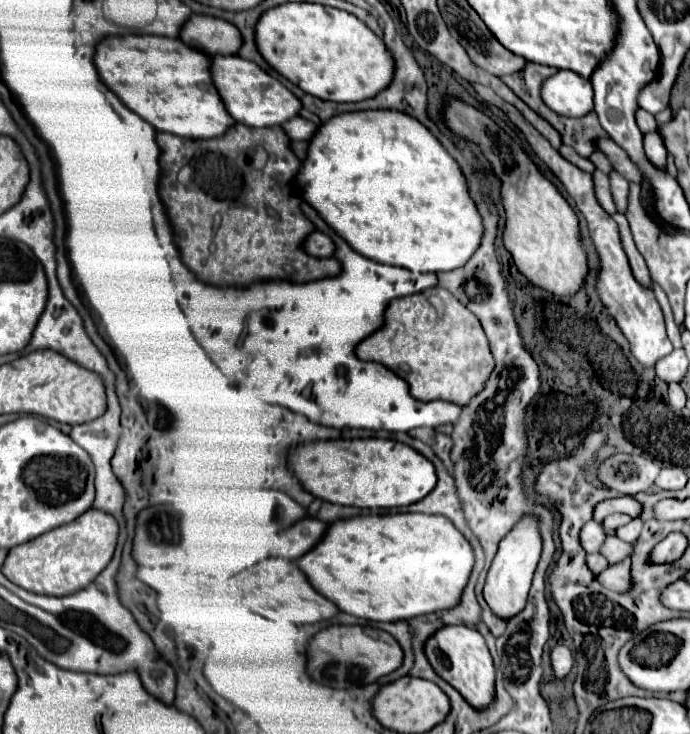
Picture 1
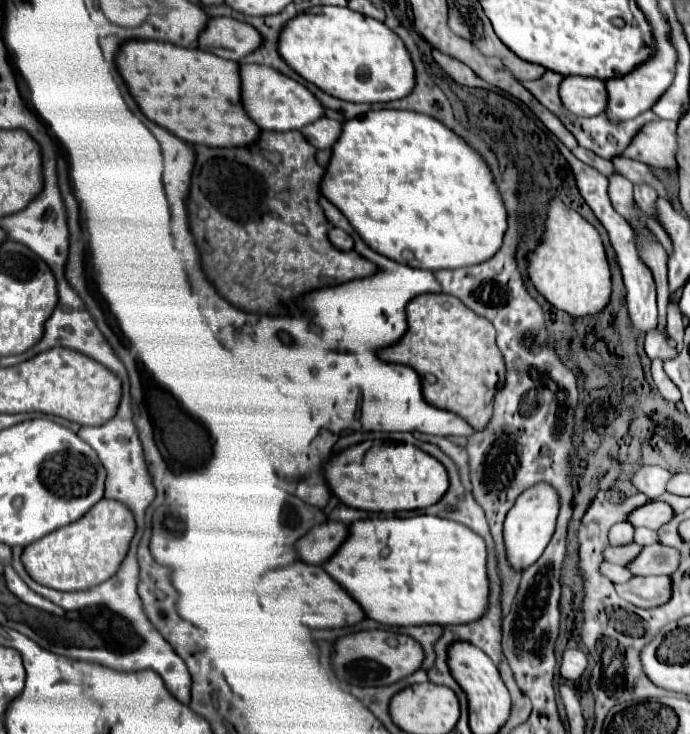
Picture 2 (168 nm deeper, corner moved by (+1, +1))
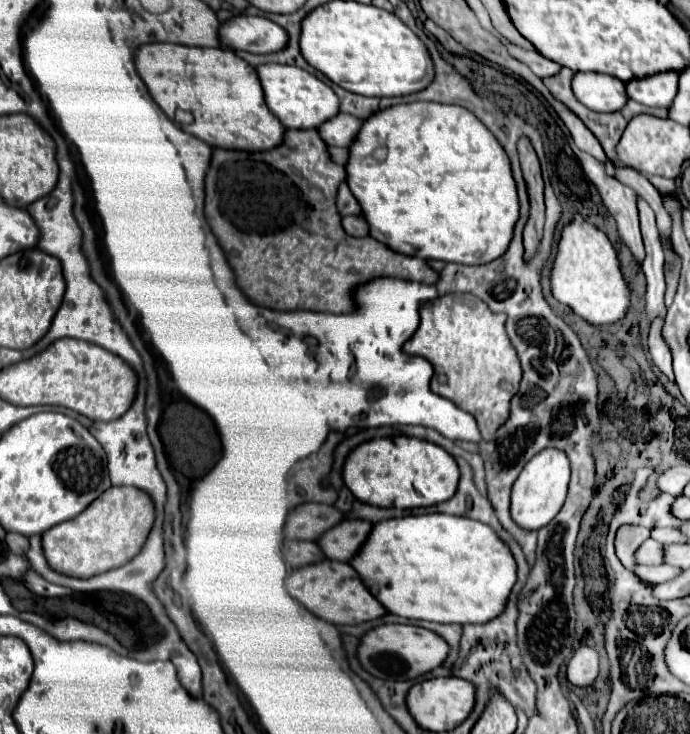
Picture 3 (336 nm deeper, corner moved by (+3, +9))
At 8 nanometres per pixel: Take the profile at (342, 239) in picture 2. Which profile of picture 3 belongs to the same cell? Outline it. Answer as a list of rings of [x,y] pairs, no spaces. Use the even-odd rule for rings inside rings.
[[[362,215],[360,217],[344,217],[342,219],[342,227],[352,237],[366,237],[368,235],[368,225],[362,219]]]

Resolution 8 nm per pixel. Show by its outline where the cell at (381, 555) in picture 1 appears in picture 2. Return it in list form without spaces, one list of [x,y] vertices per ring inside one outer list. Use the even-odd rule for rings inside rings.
[[[432,515],[366,519],[350,525],[350,535],[336,555],[322,567],[364,607],[366,617],[396,627],[408,625],[458,625],[478,621],[488,609],[486,543],[462,523]]]

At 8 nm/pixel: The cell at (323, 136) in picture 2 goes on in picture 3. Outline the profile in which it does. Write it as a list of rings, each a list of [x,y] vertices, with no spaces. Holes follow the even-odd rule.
[[[338,113],[334,119],[322,123],[322,127],[318,127],[318,133],[322,133],[322,141],[326,145],[334,145],[334,147],[350,147],[352,139],[356,137],[358,129],[360,129],[360,119],[348,113]]]

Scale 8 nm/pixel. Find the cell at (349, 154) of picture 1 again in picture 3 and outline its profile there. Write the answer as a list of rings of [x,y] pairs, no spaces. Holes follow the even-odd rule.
[[[416,101],[416,103],[402,103],[402,105],[392,105],[388,109],[374,111],[368,119],[362,121],[358,135],[350,145],[350,155],[346,163],[346,181],[352,195],[358,199],[362,207],[362,215],[370,227],[370,237],[378,239],[392,251],[420,257],[420,259],[440,259],[440,261],[452,261],[452,263],[464,263],[464,265],[480,265],[480,263],[494,261],[508,249],[514,223],[518,221],[518,195],[516,195],[516,183],[512,179],[508,155],[504,153],[496,137],[482,123],[474,115],[470,115],[468,109],[458,105]]]

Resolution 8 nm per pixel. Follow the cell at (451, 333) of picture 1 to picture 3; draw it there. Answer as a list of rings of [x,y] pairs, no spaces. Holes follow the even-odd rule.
[[[448,293],[438,299],[428,301],[420,307],[420,325],[418,325],[416,333],[412,335],[412,339],[408,339],[402,349],[408,355],[418,355],[432,363],[434,377],[430,381],[430,389],[434,393],[438,393],[440,397],[450,399],[456,407],[468,411],[476,419],[482,439],[486,439],[486,441],[490,441],[494,437],[496,429],[508,419],[510,399],[512,399],[514,391],[518,391],[520,377],[522,377],[520,361],[518,361],[516,351],[504,331],[504,321],[506,321],[504,313],[490,313],[488,305],[484,301],[480,301],[478,297],[474,297],[470,293]],[[452,297],[454,297],[454,301],[452,301]],[[502,381],[506,381],[506,391],[500,389]]]

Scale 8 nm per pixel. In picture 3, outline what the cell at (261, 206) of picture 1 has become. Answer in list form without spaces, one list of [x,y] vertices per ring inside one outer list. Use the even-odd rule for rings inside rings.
[[[286,129],[284,131],[284,139],[278,147],[274,149],[268,149],[268,151],[238,151],[238,149],[218,149],[214,147],[212,149],[212,161],[210,161],[210,169],[206,173],[206,179],[204,179],[204,185],[206,185],[206,199],[204,199],[204,217],[212,229],[212,233],[216,235],[218,239],[218,245],[222,247],[226,259],[228,259],[228,265],[234,267],[234,273],[236,273],[236,285],[238,289],[258,307],[266,307],[266,309],[276,309],[276,311],[326,311],[326,313],[348,313],[354,309],[354,303],[352,303],[352,289],[354,285],[360,285],[360,283],[366,283],[374,277],[398,277],[398,279],[410,279],[410,281],[422,281],[422,283],[436,283],[438,279],[438,273],[434,269],[430,269],[426,265],[426,261],[418,259],[418,257],[408,257],[408,255],[402,255],[402,253],[396,253],[392,249],[388,249],[386,245],[378,243],[376,239],[372,237],[364,237],[364,239],[354,239],[354,237],[348,237],[344,231],[342,231],[342,225],[340,225],[340,215],[336,211],[336,203],[334,203],[334,197],[336,197],[336,189],[338,189],[338,183],[344,179],[344,169],[338,167],[336,163],[330,161],[330,155],[326,151],[326,143],[320,139],[318,131],[316,129]]]

